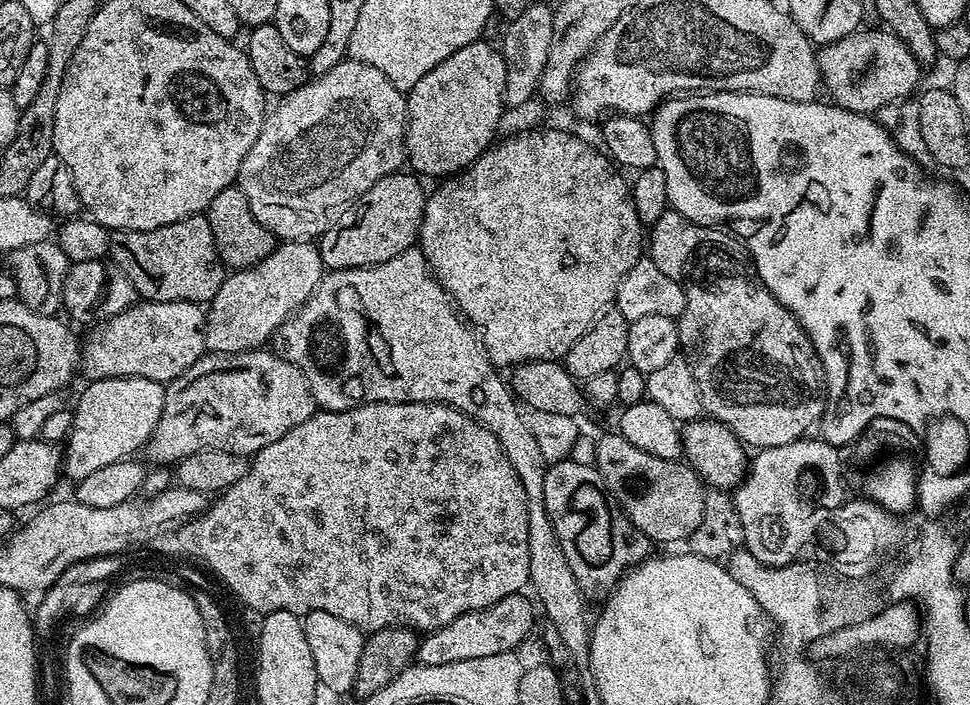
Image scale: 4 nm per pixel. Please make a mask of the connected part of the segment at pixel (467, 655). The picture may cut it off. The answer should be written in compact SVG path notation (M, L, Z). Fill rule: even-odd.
M515 592L482 610L462 614L454 622L427 633L416 647L415 659L426 666L446 666L450 662L490 658L490 654L515 653L516 647L531 632L533 634L537 620L533 601L527 595Z

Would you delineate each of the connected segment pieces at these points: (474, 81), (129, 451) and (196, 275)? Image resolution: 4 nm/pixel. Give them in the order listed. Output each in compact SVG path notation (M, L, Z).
M481 38L462 46L446 62L438 62L406 94L408 125L404 135L406 164L421 177L448 178L472 165L492 147L500 128L500 115L506 111L504 86L506 64L499 47Z
M102 378L88 380L76 400L76 408L72 412L72 428L68 431L66 447L62 452L62 472L69 476L72 482L94 474L94 470L102 470L102 466L110 466L110 462L127 460L137 455L136 451L143 449L162 418L165 385L150 378Z
M204 214L154 230L113 231L108 242L108 256L111 263L130 278L137 297L154 302L207 305L214 294L218 294L226 275L226 266L214 246L214 234L210 234L210 222Z

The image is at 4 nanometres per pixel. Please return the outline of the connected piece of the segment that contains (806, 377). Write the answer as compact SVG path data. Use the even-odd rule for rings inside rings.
M708 256L698 264L691 269L690 279L684 284L686 306L678 323L680 347L690 362L690 370L694 370L703 411L724 424L741 444L752 450L786 446L811 433L808 431L819 425L826 407L824 364L816 353L817 345L810 342L794 314L751 271L743 272L728 256Z

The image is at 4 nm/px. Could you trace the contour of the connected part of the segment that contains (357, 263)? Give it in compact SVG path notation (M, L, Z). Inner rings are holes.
M411 171L392 172L349 204L319 237L318 247L325 269L373 268L413 247L420 235L426 199L426 188L420 183L421 177Z

